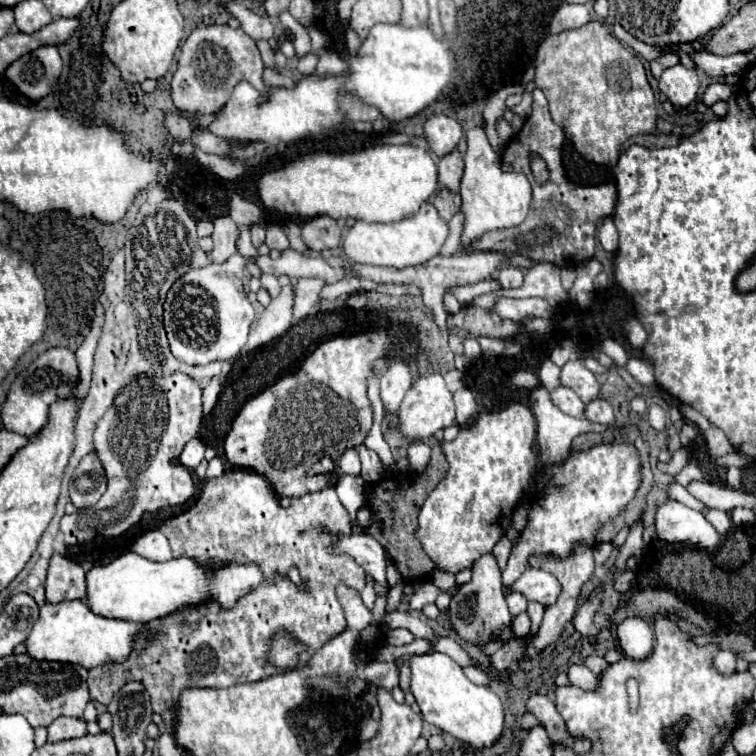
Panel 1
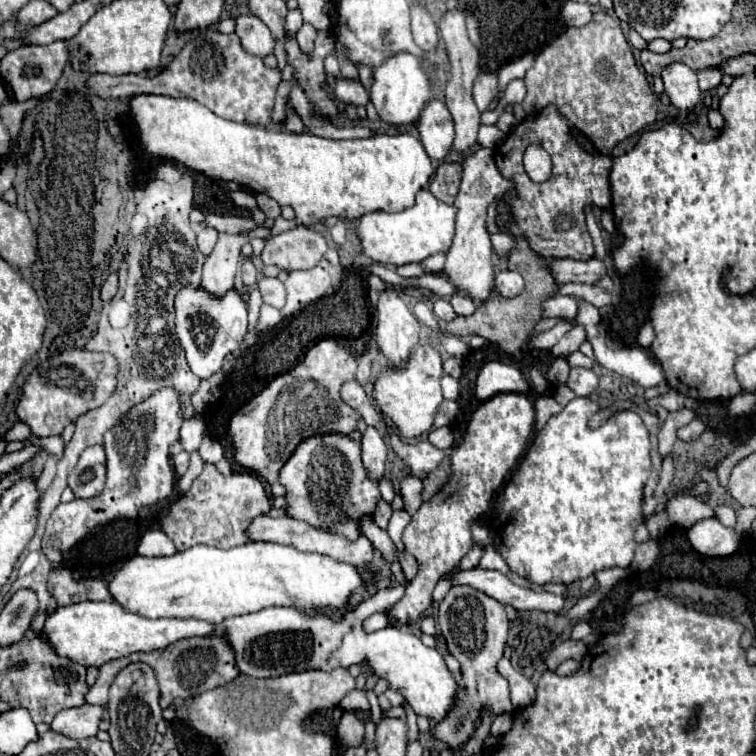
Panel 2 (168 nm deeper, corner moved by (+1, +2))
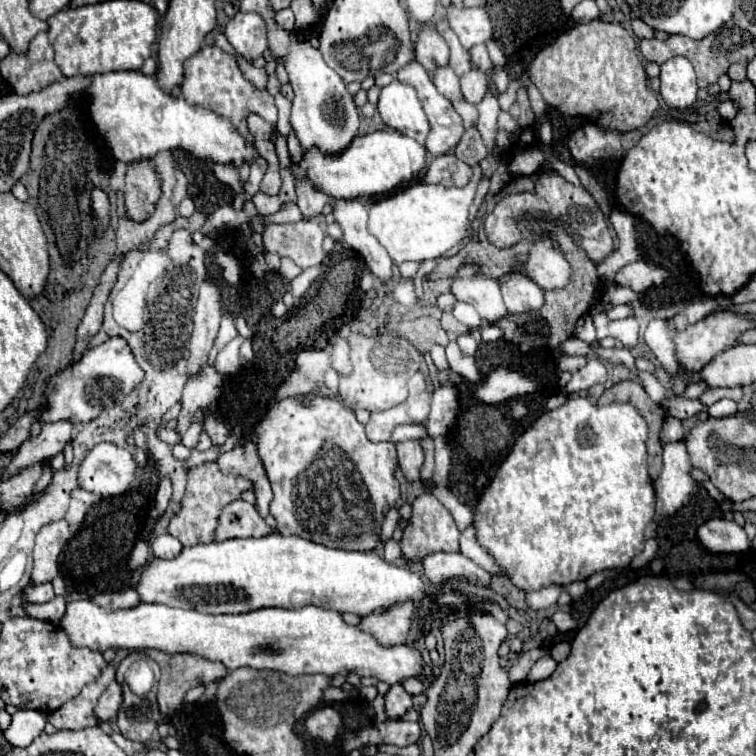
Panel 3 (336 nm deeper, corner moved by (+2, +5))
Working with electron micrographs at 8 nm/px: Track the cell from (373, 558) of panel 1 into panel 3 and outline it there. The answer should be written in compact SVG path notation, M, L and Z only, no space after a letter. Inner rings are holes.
M234 500L222 510L220 524L216 528L216 540L228 538L262 538L274 534L276 530L270 528L264 518L256 512L256 508L244 500Z

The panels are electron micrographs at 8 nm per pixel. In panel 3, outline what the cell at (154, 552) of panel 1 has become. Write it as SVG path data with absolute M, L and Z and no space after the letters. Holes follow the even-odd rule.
M162 534L152 540L152 552L158 558L174 558L178 556L180 550L182 550L182 544L170 534Z

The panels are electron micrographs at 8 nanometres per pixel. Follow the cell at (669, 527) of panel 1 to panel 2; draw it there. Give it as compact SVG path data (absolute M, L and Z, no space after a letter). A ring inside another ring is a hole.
M703 519L687 531L689 543L707 557L727 557L733 555L741 545L741 535L721 525L717 519Z

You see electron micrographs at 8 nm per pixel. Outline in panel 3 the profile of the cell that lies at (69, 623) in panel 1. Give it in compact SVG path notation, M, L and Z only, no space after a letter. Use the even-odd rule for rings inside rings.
M76 600L66 606L58 626L68 634L74 648L90 648L106 652L108 648L144 650L156 648L162 652L194 652L208 660L226 664L228 670L250 666L254 670L278 670L290 676L298 674L350 674L372 676L380 682L402 684L408 678L424 682L424 658L420 648L412 644L384 646L370 632L350 626L336 610L304 606L298 610L260 608L246 614L200 614L196 610L170 608L164 604L144 604L122 612L104 612L102 606L90 600Z

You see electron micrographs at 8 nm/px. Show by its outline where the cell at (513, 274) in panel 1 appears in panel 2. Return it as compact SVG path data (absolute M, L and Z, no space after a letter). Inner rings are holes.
M501 271L495 277L495 289L505 299L517 297L523 291L523 287L525 287L525 281L517 271Z

